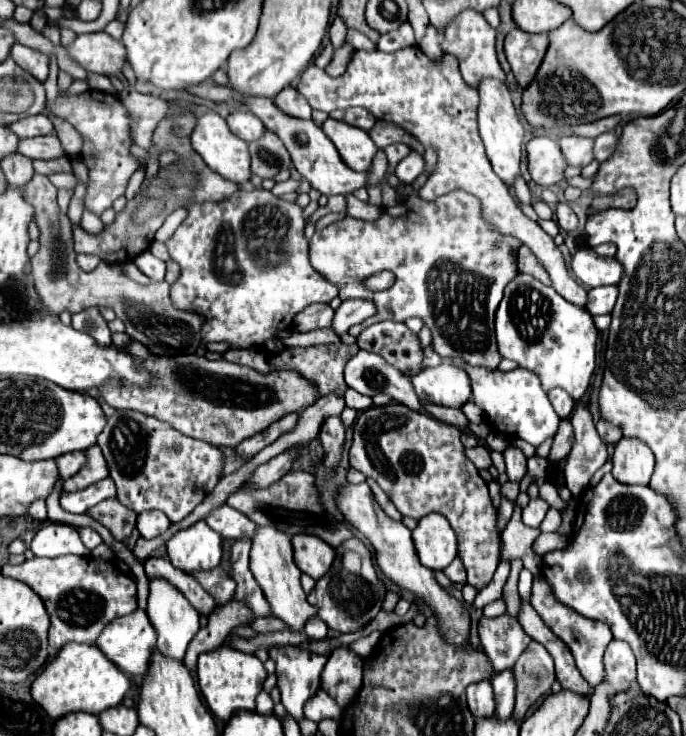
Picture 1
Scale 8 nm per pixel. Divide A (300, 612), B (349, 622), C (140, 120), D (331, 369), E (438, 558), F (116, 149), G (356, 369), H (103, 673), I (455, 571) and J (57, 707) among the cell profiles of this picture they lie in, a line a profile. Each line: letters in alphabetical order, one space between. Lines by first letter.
A
B
C
D
E
F
G
H J
I

